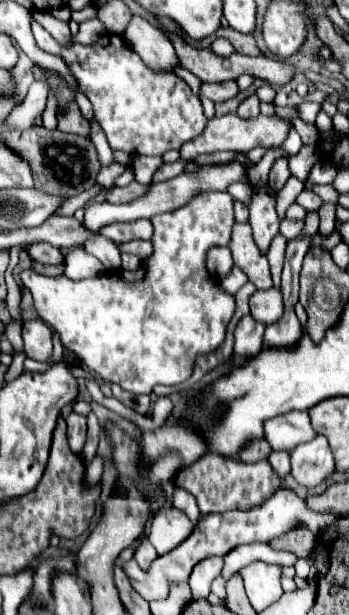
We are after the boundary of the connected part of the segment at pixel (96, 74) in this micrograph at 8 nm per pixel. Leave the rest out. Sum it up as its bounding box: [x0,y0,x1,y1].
[31,19,208,156]

